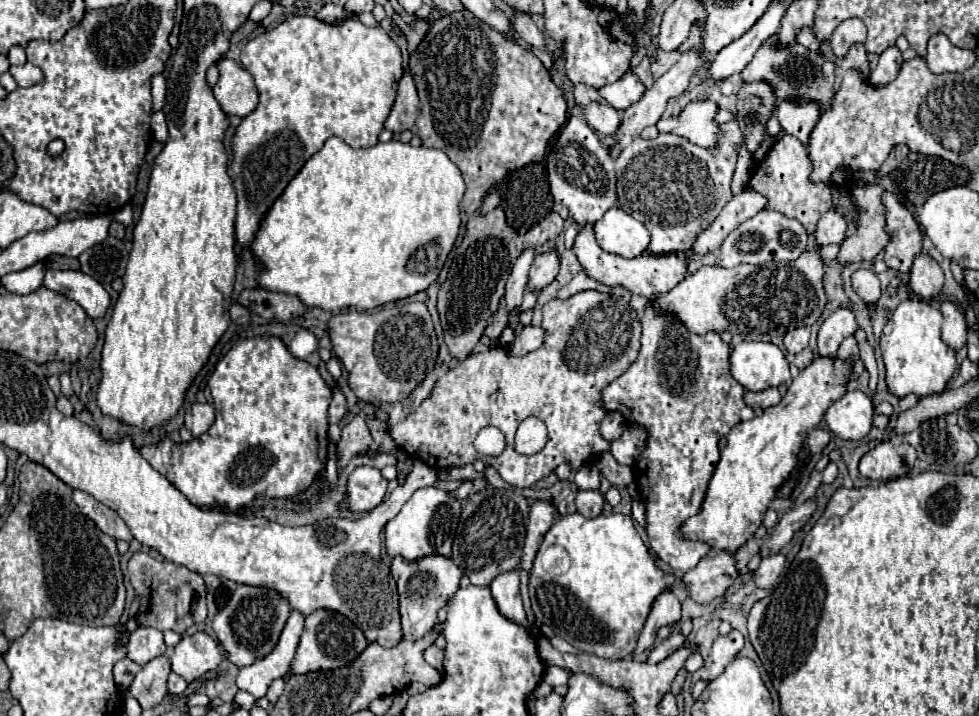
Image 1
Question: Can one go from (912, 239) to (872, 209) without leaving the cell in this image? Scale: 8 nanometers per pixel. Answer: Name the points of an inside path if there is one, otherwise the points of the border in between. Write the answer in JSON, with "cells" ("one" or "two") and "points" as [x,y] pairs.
{"cells":"two","points":[[884,251],[886,244],[889,242],[889,236],[885,229],[886,209],[882,204],[881,195],[886,187]]}

